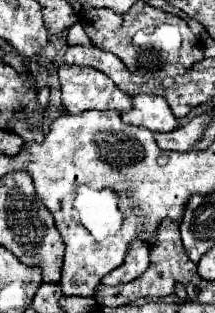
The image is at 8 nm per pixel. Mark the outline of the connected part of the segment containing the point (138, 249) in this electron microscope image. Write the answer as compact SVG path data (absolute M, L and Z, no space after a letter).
M134 240L134 244L130 246L130 252L122 264L122 268L116 268L114 272L110 272L106 276L106 280L102 280L102 284L106 286L118 286L124 282L132 282L138 276L142 276L148 266L150 266L150 258L148 258L150 248L142 244L142 240Z

